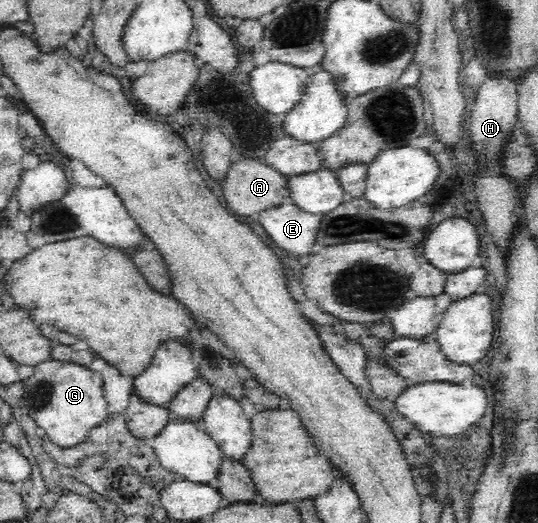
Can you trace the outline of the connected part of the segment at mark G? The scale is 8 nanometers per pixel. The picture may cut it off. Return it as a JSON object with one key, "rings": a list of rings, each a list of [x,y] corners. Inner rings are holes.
{"rings":[[[51,358],[33,368],[33,374],[24,380],[28,414],[38,427],[46,431],[54,444],[77,449],[88,438],[92,428],[100,426],[108,416],[108,401],[104,398],[103,378],[83,365],[60,362]]]}

